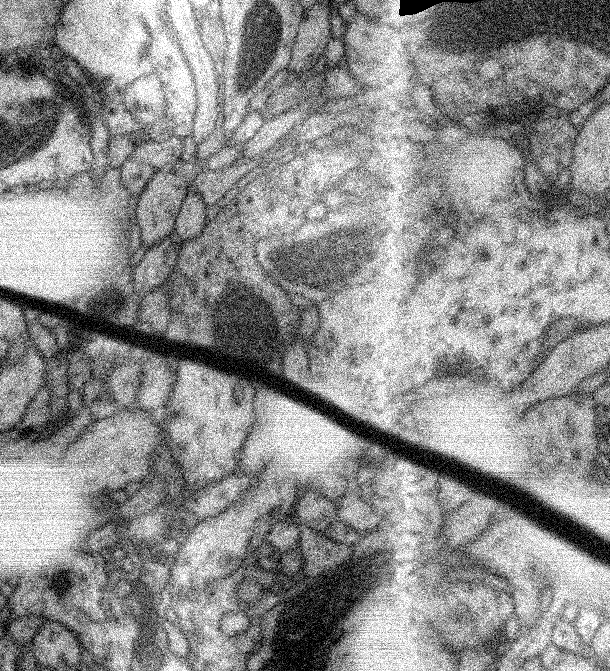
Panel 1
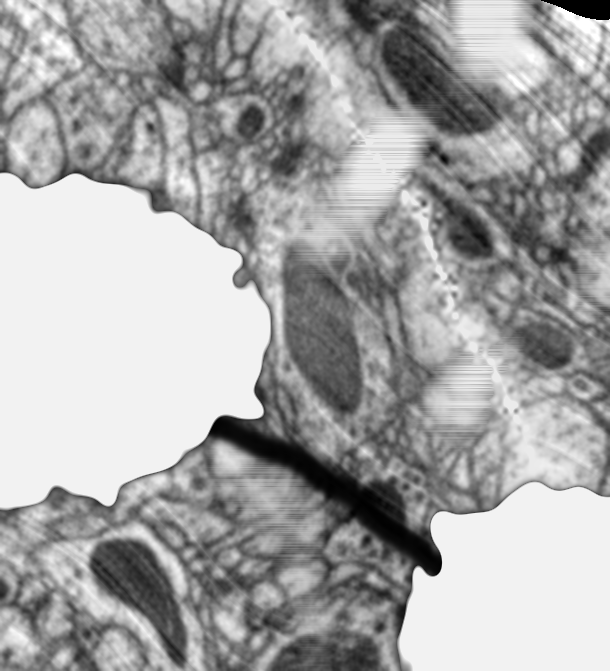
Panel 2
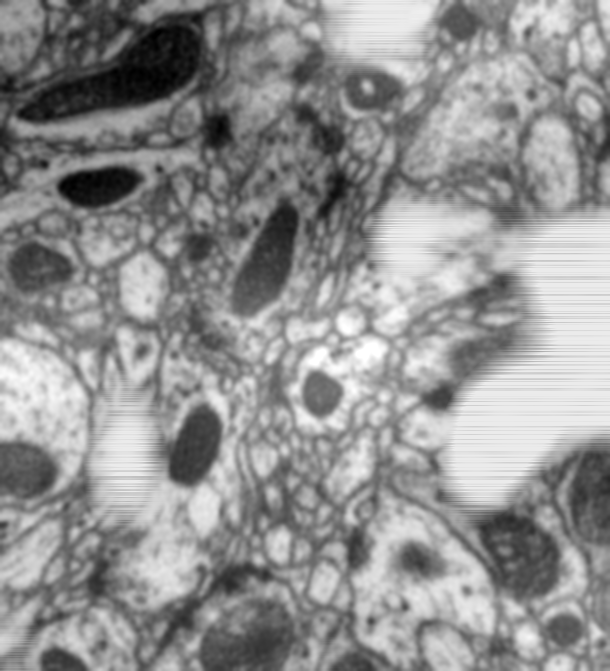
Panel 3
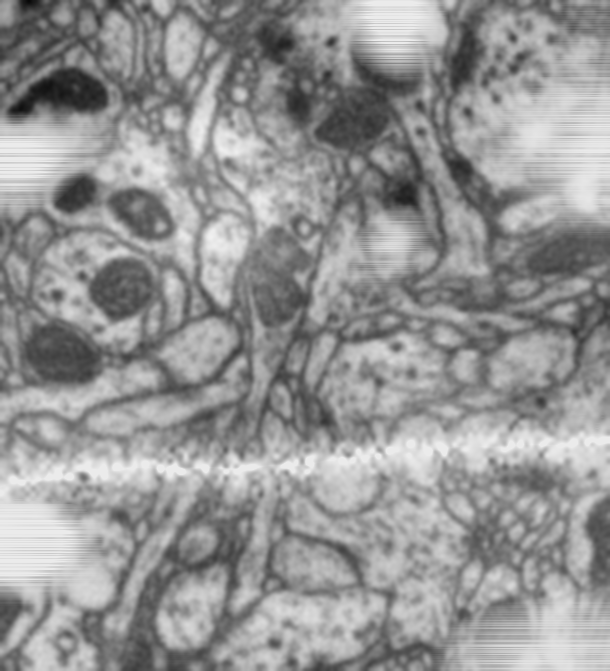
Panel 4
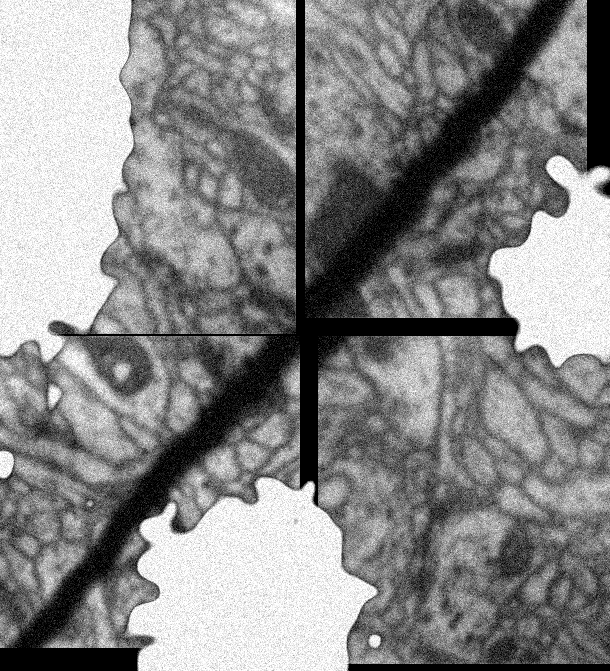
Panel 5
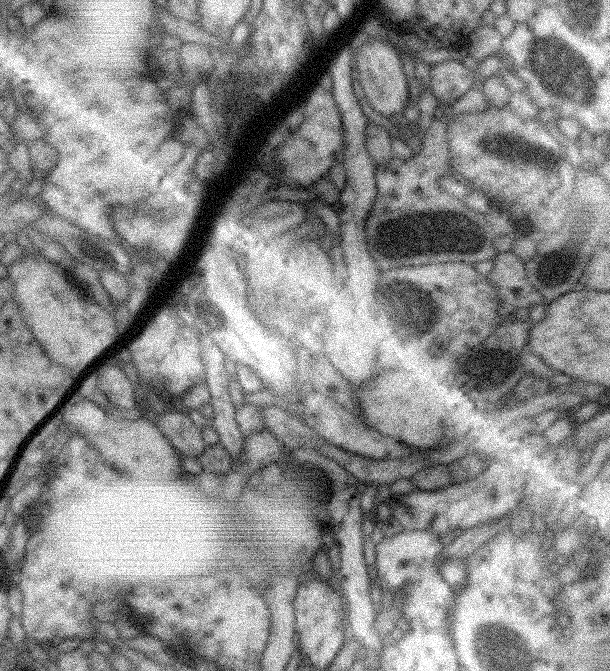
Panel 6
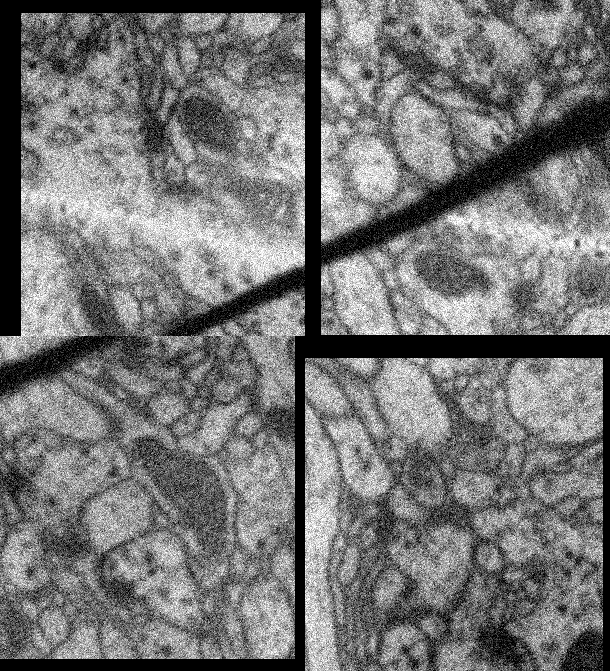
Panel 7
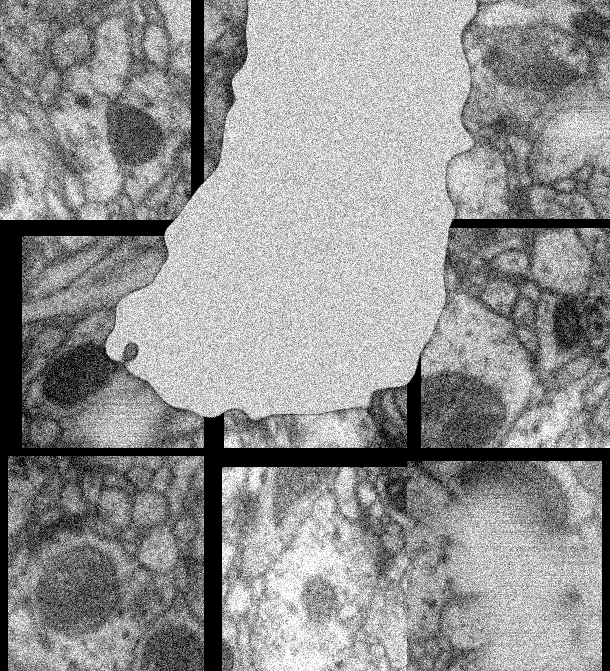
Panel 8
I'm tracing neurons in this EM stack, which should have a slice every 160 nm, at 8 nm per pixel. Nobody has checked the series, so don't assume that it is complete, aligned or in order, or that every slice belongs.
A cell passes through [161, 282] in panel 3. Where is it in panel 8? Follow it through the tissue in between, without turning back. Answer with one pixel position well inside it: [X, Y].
[561, 263]

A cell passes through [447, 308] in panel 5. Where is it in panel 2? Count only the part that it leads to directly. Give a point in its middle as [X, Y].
[485, 456]

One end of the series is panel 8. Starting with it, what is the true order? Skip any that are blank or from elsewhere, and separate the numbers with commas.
8, 3, 2, 5, 1, 7, 6, 4

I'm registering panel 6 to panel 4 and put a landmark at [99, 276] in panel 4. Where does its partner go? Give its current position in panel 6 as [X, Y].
[436, 304]

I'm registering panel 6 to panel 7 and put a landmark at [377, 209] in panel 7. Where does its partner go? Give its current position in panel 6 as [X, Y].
[343, 167]

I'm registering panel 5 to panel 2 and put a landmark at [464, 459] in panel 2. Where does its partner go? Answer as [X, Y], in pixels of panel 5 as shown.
[447, 275]

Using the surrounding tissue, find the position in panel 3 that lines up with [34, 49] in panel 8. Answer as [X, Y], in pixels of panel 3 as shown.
[257, 327]

